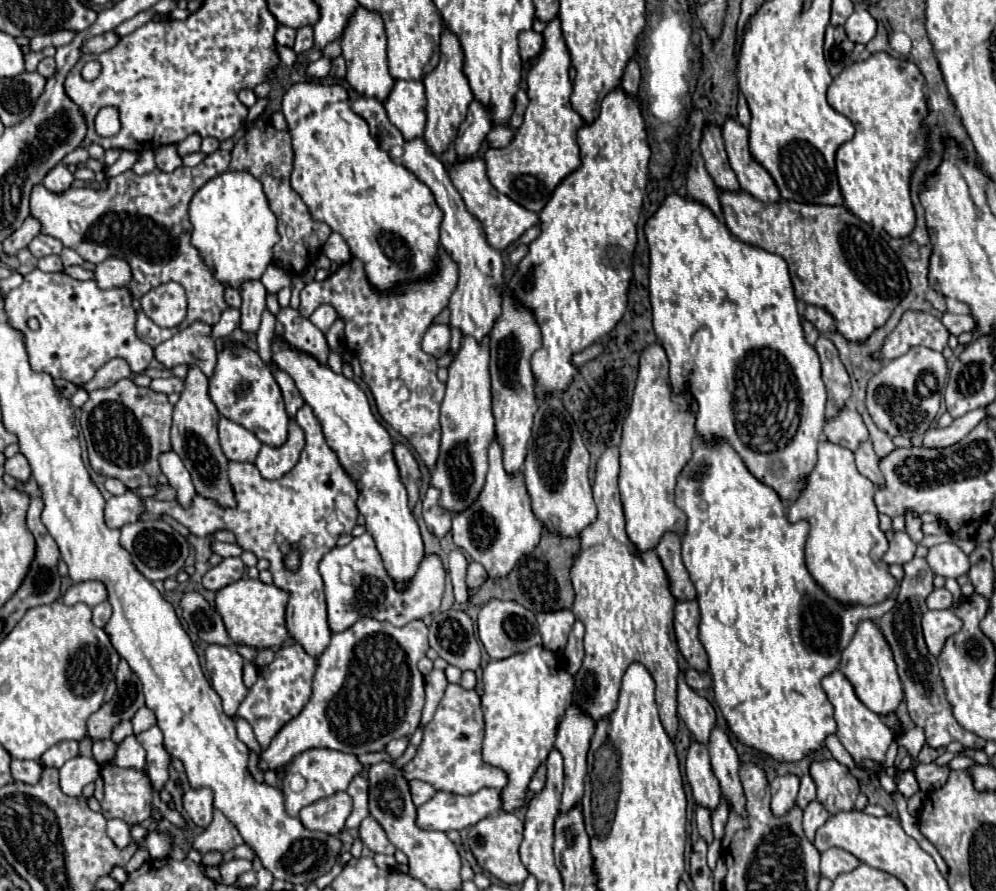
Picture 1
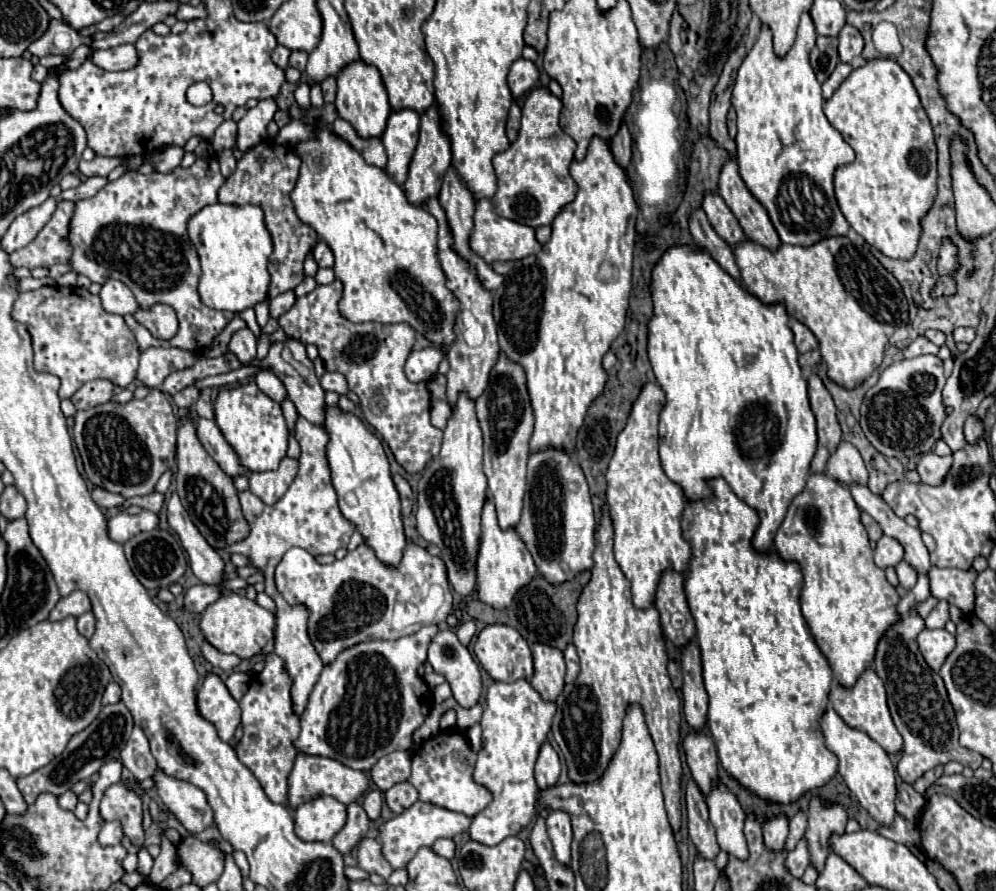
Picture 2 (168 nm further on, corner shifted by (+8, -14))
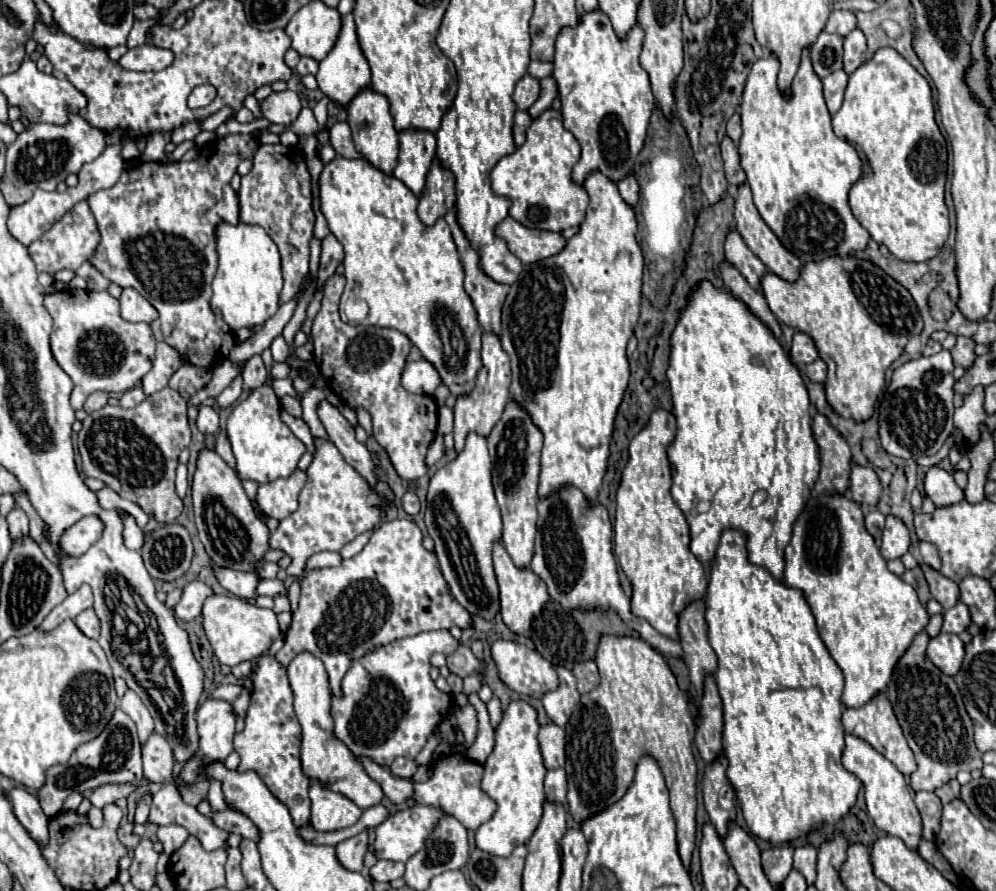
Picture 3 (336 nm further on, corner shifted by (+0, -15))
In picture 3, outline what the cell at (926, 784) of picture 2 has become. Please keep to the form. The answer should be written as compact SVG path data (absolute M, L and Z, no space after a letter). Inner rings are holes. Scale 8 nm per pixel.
M945 783L943 787L939 787L937 791L935 791L935 795L943 801L943 803L947 803L947 801L951 801L951 799L955 799L955 797L959 797L959 787L957 785L949 785L949 783Z

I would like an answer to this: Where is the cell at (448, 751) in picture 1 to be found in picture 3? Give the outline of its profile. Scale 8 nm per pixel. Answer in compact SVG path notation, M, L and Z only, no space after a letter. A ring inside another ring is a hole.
M453 753L441 755L431 763L431 775L427 781L415 785L415 801L421 805L433 805L453 815L465 829L475 831L495 813L497 803L481 789L483 765L471 759L459 759Z

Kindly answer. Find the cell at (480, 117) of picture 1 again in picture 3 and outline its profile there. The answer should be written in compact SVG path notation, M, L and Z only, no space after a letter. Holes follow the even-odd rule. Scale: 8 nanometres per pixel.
M453 207L447 215L445 221L449 223L451 235L455 239L463 269L465 269L465 291L471 297L475 309L477 309L477 317L479 323L483 325L483 329L491 327L491 331L499 333L501 327L501 305L507 297L509 285L497 283L493 281L489 275L485 275L485 271L481 269L481 257L479 251L475 251L469 243L469 239L465 237L459 221L457 221L457 209Z

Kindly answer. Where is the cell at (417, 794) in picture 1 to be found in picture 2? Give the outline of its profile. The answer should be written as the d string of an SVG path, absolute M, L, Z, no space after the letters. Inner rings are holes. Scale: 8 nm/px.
M399 782L393 784L389 790L385 790L385 802L395 814L401 814L415 800L417 800L417 790L409 782Z

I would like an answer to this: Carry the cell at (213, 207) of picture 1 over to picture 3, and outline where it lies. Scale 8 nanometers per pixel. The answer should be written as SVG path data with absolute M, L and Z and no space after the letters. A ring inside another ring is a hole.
M219 223L215 235L219 265L211 285L211 309L233 331L241 327L263 325L279 309L279 291L283 287L281 257L275 241L265 233L263 227L247 223Z

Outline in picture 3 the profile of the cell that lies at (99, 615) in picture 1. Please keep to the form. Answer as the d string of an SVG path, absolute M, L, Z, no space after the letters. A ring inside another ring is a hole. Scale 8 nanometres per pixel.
M87 609L87 611L79 613L79 615L75 617L75 623L77 623L77 627L79 627L87 637L91 637L91 639L97 639L97 637L99 637L101 623L99 623L99 617L95 615L93 609Z

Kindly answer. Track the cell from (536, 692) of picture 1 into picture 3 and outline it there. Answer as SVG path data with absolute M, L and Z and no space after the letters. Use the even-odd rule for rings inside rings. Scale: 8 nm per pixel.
M511 701L503 711L499 725L495 727L495 747L489 759L485 761L485 773L481 781L481 789L497 803L497 811L493 817L483 823L477 833L475 841L477 847L491 853L507 857L519 843L527 843L537 829L543 817L543 779L545 779L545 765L539 749L539 721L537 711L527 701Z

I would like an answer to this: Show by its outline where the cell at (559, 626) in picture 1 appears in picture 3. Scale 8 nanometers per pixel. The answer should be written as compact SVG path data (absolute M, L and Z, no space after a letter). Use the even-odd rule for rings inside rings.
M553 665L559 675L559 687L555 691L547 691L541 697L541 703L551 717L551 721L559 727L565 727L575 703L579 701L579 691L575 687L575 675L563 665Z

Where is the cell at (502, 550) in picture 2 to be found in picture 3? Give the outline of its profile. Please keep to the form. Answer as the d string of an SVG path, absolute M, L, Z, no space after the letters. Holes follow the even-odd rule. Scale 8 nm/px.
M497 539L493 543L493 565L495 565L495 575L497 575L497 583L499 583L499 607L501 607L501 617L503 623L515 631L517 635L525 635L529 637L529 627L531 627L531 619L543 609L543 605L549 601L549 593L547 593L547 585L543 583L543 579L539 579L529 567L517 567L513 563L513 559L507 555L507 549L503 547L503 541Z

